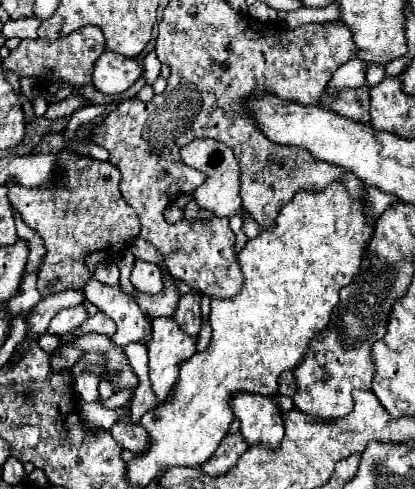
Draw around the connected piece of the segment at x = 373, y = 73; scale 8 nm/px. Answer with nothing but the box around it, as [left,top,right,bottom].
[366,63,384,87]

